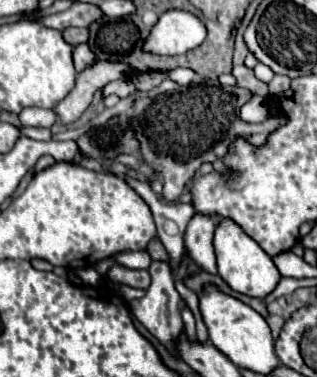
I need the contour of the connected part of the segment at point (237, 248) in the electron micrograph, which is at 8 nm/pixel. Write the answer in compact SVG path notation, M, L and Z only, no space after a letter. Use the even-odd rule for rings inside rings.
M228 218L218 222L216 226L214 248L216 248L216 260L218 260L218 274L234 292L264 300L278 286L282 276L274 266L272 258L250 236L242 234L242 228L234 226L234 222L230 222Z

